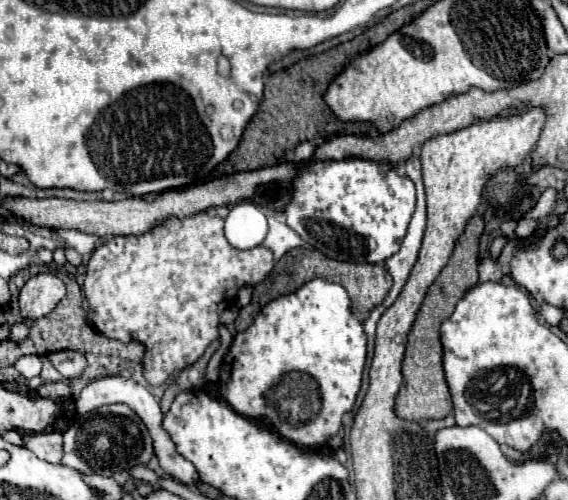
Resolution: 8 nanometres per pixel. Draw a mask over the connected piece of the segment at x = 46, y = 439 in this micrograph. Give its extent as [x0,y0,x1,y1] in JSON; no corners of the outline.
[25,432,63,464]

